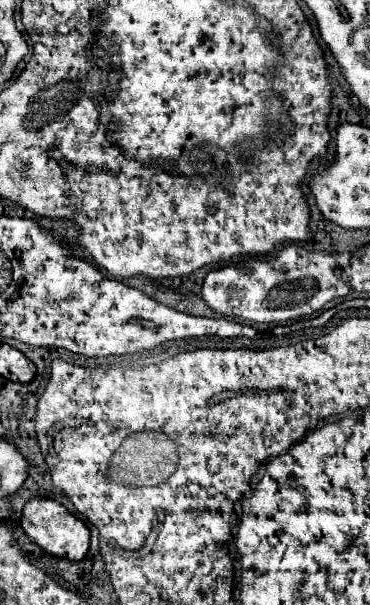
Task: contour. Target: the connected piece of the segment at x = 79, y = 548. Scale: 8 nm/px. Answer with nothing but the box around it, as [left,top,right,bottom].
[21,498,89,562]

